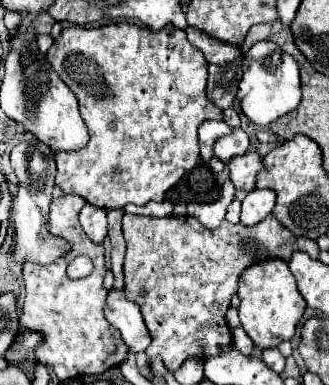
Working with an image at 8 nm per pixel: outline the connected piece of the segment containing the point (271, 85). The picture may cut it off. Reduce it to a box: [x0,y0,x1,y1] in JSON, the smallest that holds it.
[236,40,300,128]

